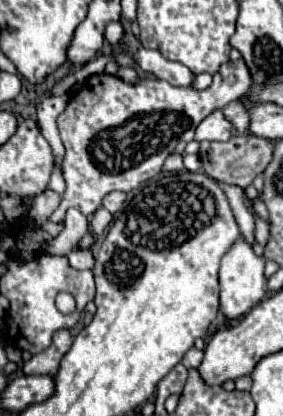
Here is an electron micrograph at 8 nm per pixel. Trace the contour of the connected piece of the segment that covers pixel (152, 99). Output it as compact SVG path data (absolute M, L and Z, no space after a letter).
M242 59L224 63L220 73L214 75L212 85L204 91L196 91L192 87L174 87L168 81L150 77L142 77L136 85L128 85L120 77L108 73L92 75L90 79L86 79L84 87L70 99L66 109L58 115L58 131L66 147L62 173L68 189L62 197L60 207L48 217L48 221L52 223L64 221L64 213L68 207L78 209L84 215L92 215L108 193L112 191L128 193L142 187L146 181L160 173L162 163L166 161L168 155L184 153L186 143L194 139L194 131L204 117L208 117L216 109L222 109L230 101L240 99L252 87L252 83L254 79L250 77L250 69L246 69L246 63Z

